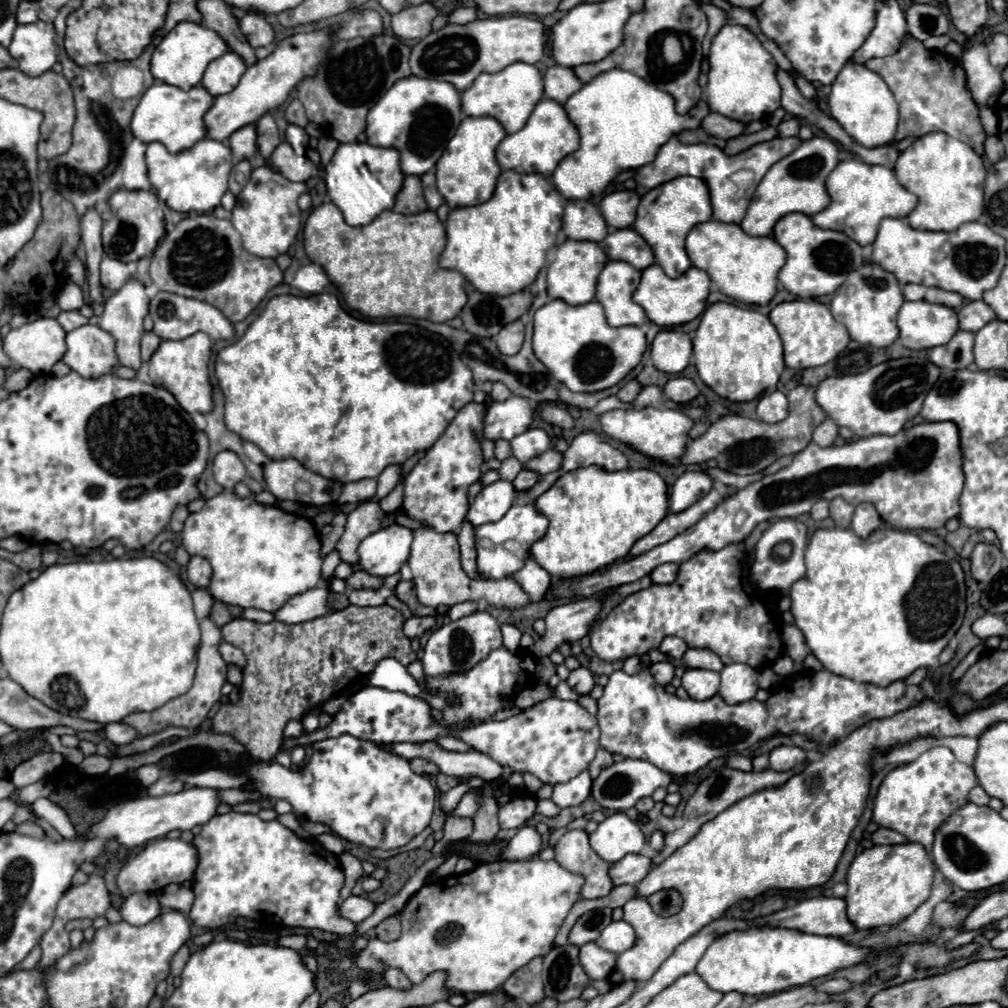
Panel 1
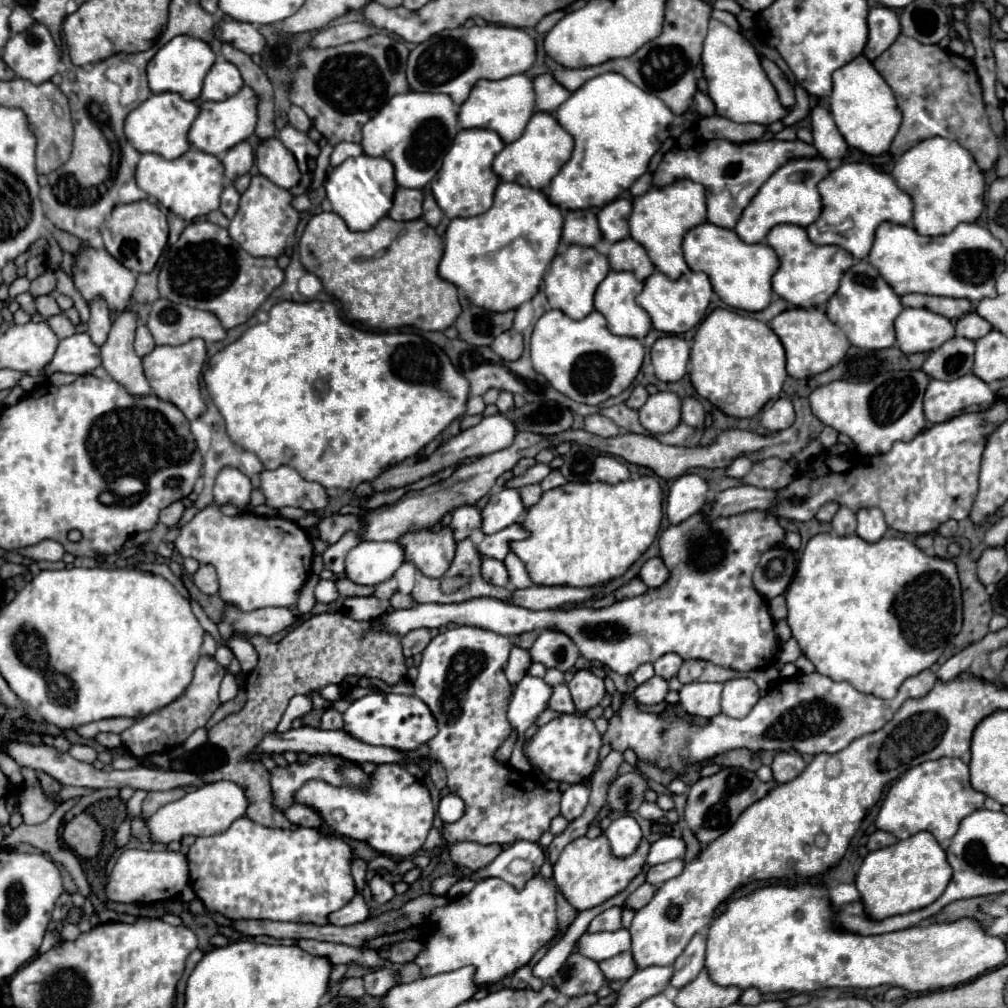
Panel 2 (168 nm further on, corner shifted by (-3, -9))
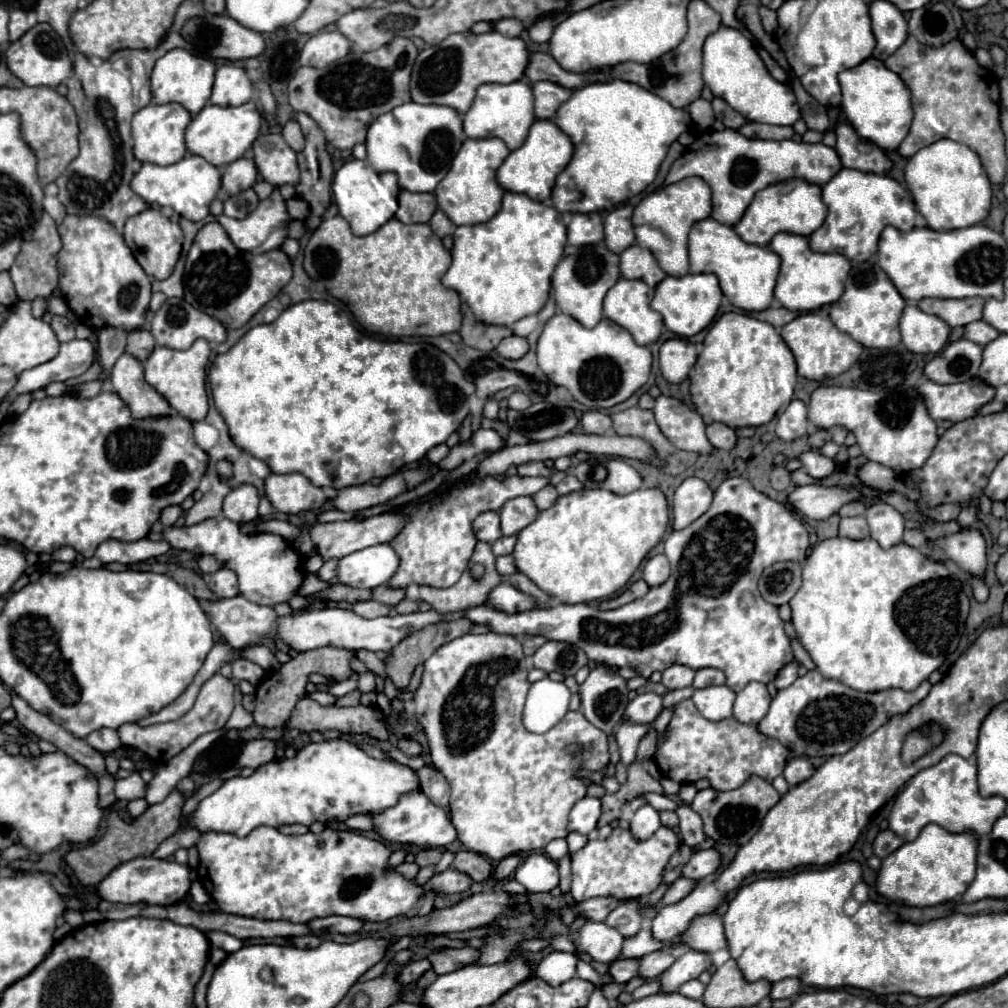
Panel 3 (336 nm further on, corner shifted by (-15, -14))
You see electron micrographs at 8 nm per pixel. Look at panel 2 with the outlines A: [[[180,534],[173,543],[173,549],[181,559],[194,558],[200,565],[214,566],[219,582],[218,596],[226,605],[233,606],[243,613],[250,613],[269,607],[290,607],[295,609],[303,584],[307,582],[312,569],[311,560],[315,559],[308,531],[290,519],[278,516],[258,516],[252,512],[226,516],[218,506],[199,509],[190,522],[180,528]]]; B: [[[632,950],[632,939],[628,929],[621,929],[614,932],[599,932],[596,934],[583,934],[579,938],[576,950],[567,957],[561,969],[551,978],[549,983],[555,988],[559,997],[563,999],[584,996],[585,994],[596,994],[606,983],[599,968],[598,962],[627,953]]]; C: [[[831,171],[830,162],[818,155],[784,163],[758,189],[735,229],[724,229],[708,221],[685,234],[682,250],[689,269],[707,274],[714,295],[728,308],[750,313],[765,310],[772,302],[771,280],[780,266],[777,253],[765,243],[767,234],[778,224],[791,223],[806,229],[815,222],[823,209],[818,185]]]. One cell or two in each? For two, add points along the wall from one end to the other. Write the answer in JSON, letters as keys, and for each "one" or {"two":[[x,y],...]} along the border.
{"A":"one","B":{"two":[[576,950],[587,956],[597,963]]},"C":{"two":[[734,229],[746,243],[764,242]]}}

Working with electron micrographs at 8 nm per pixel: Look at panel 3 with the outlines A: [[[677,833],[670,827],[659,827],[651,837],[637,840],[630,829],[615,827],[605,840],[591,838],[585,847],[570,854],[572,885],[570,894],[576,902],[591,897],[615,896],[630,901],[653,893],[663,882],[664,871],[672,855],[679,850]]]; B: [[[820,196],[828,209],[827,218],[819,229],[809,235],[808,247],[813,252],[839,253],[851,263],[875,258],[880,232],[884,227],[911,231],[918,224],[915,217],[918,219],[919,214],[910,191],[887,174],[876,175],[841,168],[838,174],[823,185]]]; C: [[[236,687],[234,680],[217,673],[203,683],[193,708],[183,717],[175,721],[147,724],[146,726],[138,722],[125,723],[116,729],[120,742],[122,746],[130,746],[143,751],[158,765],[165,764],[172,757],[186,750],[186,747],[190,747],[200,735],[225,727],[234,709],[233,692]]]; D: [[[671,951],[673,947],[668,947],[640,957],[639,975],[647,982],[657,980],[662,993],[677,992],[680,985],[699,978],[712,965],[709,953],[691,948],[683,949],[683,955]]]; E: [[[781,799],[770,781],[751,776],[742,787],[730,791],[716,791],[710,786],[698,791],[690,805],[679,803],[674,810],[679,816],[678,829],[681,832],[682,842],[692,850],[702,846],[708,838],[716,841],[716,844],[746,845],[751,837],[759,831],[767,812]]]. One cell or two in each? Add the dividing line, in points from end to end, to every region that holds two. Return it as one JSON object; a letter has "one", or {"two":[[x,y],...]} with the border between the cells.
{"A":"one","B":"one","C":"one","D":{"two":[[678,955],[668,967],[657,979]]},"E":{"two":[[689,806],[702,819],[703,832],[707,838]]}}

